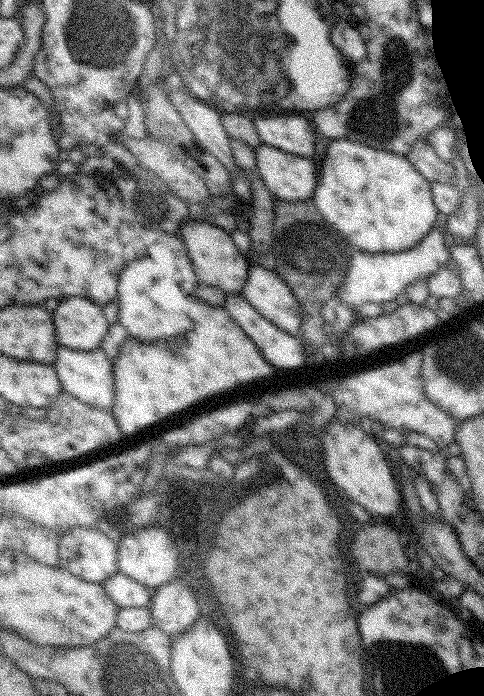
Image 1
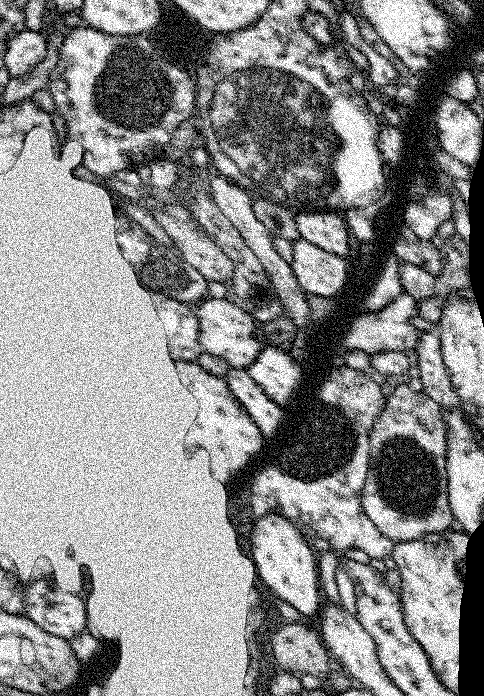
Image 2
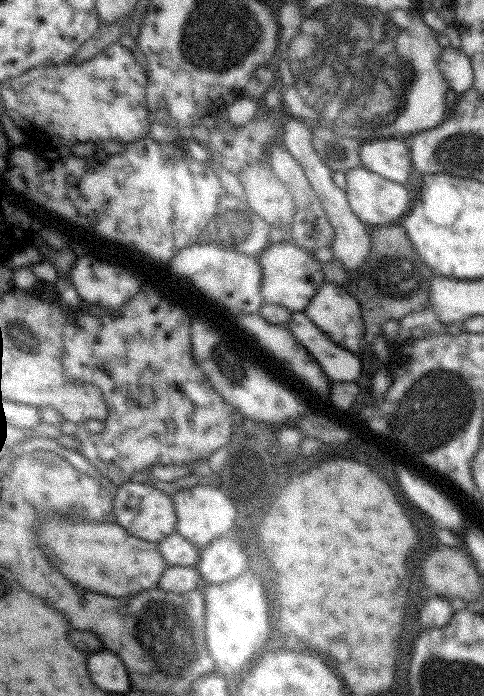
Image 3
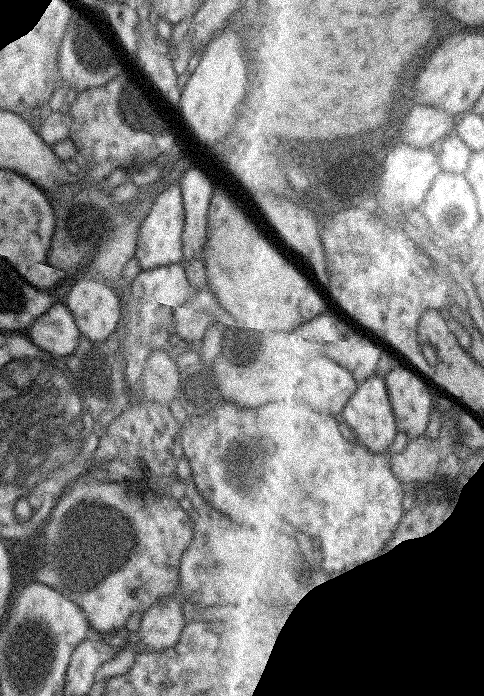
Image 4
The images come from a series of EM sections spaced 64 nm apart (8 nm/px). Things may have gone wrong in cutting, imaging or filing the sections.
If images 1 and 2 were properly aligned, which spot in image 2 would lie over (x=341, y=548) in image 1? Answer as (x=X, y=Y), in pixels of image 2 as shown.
(x=257, y=636)

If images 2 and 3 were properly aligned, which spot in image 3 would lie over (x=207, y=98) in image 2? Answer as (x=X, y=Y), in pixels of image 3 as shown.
(x=286, y=36)

